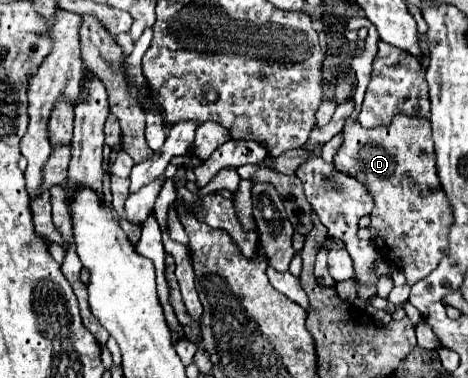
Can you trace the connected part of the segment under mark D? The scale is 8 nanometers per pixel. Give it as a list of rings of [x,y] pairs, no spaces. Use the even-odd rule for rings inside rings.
[[[396,115],[390,127],[378,129],[364,129],[352,117],[346,119],[344,125],[344,145],[338,149],[334,157],[334,165],[338,171],[356,177],[358,181],[366,183],[370,195],[376,201],[374,211],[370,213],[370,233],[376,249],[380,251],[382,259],[388,259],[396,269],[400,269],[406,277],[406,285],[412,287],[426,275],[430,275],[442,257],[448,255],[448,227],[452,221],[448,199],[440,187],[434,163],[434,143],[430,137],[430,121],[424,117],[406,117]]]

